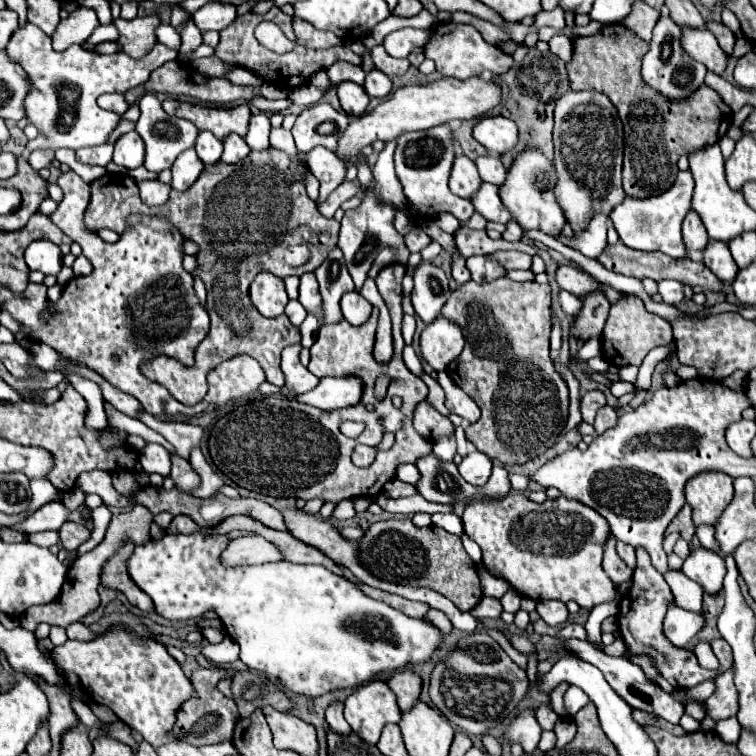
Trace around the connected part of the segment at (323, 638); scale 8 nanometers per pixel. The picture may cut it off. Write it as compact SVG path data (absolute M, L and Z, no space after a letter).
M165 534L161 540L149 540L141 546L135 546L135 552L131 554L131 558L127 560L127 568L129 568L129 574L131 578L135 580L135 584L147 592L151 598L153 598L153 604L155 604L155 610L169 618L169 620L187 620L187 618L197 618L201 616L205 610L215 610L217 616L221 618L227 634L231 636L231 640L235 640L239 646L241 646L241 654L239 658L251 668L251 670L257 670L257 672L263 672L263 674L269 674L273 678L279 680L279 684L291 692L291 694L299 694L299 696L305 696L305 698L317 698L317 696L323 696L331 690L343 690L343 688L357 688L361 684L367 684L371 682L377 674L381 672L395 672L395 670L403 670L405 666L409 664L425 664L433 654L435 650L441 648L443 640L445 640L445 634L433 626L429 620L425 618L411 618L395 608L391 608L389 604L385 602L379 602L379 600L373 600L369 596L365 596L361 590L357 590L351 582L347 582L345 578L333 574L331 570L323 568L323 566L315 566L315 564L293 564L289 560L279 560L279 562L269 562L269 564L259 564L259 566L235 566L235 568L225 568L221 562L219 562L219 554L221 550L227 546L227 536L203 536L203 534Z

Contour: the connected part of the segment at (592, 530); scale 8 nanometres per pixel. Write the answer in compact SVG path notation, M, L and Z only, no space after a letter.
M509 494L509 496L501 498L501 500L471 500L471 502L467 504L465 514L463 514L461 520L463 520L463 530L467 532L467 536L469 536L471 540L475 540L475 542L481 546L481 550L483 550L483 564L489 566L495 574L503 574L503 576L517 588L517 592L519 592L521 596L527 596L527 598L533 598L533 600L561 600L561 602L575 600L581 608L589 608L589 610L595 608L597 604L603 604L603 602L617 602L617 600L621 600L621 596L619 596L615 584L609 580L609 576L605 576L605 570L603 570L603 566L601 566L603 550L605 550L605 540L609 540L611 528L609 528L609 522L607 522L597 510L593 510L593 508L583 506L581 502L569 500L569 498L565 498L565 496L559 496L559 498L555 498L555 500L549 500L549 498L547 498L543 504L535 504L535 502L531 502L529 498L525 498L525 496L521 496L521 494Z

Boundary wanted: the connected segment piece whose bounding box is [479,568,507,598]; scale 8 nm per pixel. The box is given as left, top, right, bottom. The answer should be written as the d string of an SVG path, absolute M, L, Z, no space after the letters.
M479 568L481 574L481 584L483 584L483 592L485 596L493 596L493 598L501 598L507 592L507 584L491 574L485 572L485 568Z

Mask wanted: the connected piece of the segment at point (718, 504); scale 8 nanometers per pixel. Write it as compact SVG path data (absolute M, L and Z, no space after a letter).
M723 472L699 474L687 482L685 498L693 508L695 526L715 526L733 500L733 478Z

